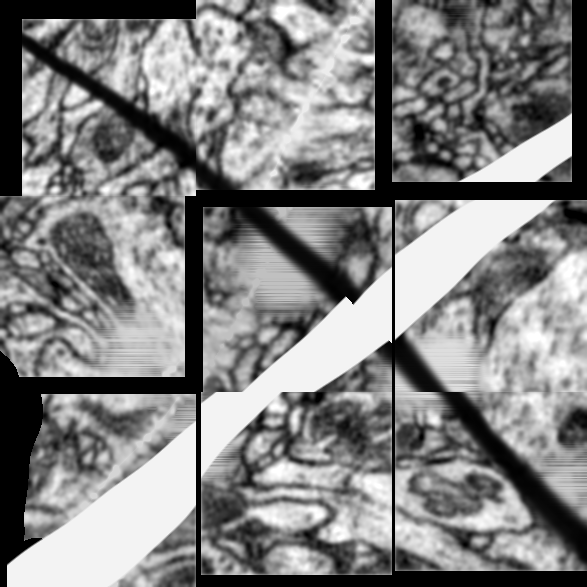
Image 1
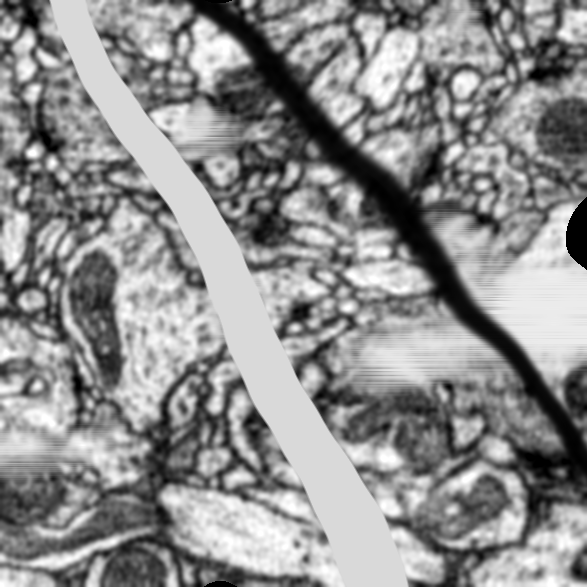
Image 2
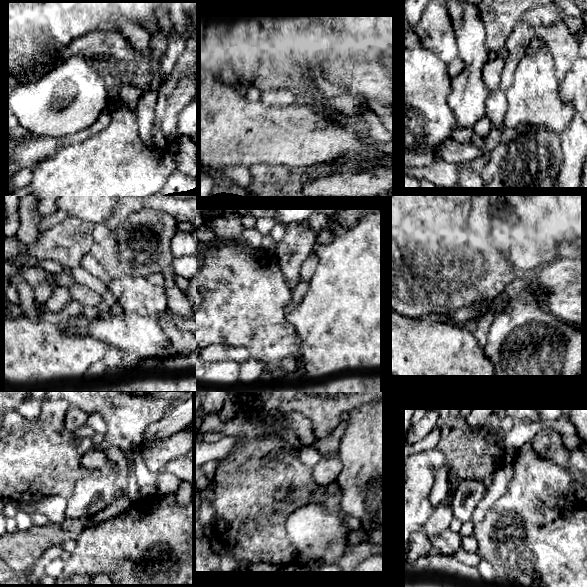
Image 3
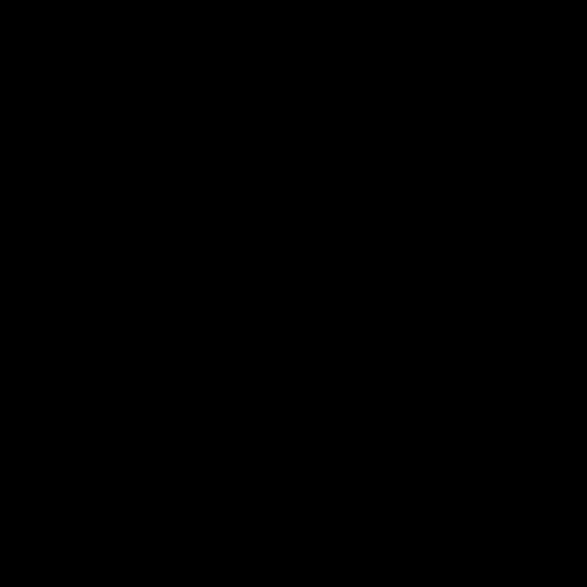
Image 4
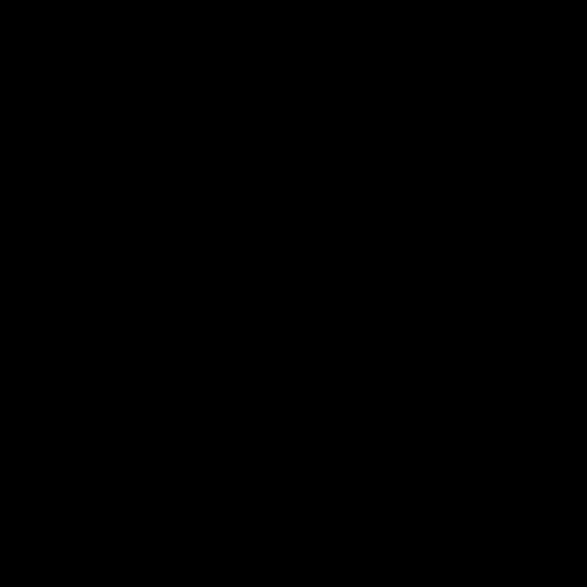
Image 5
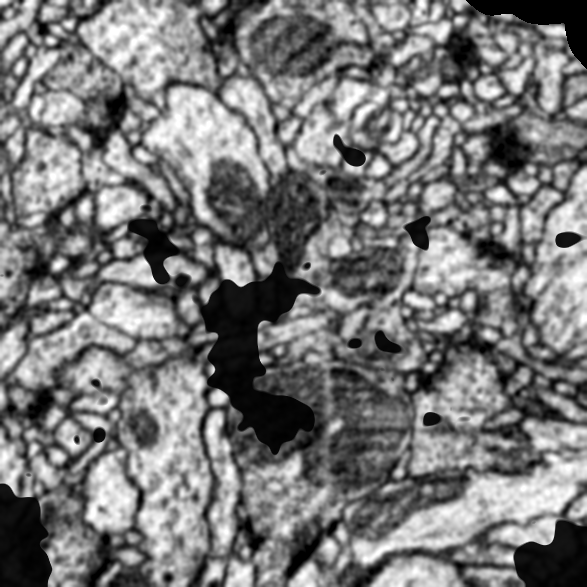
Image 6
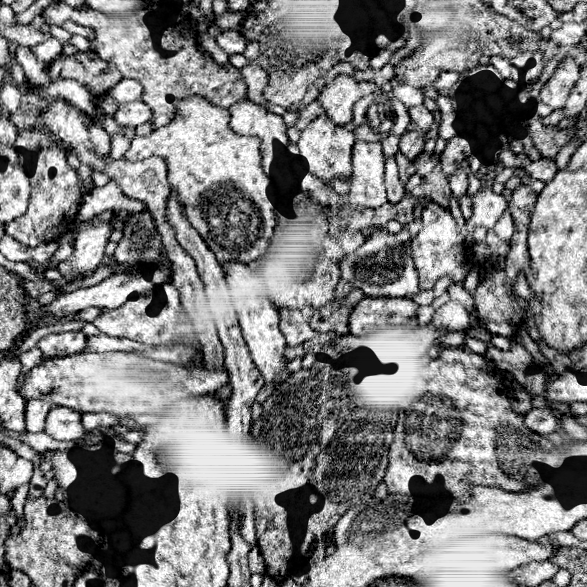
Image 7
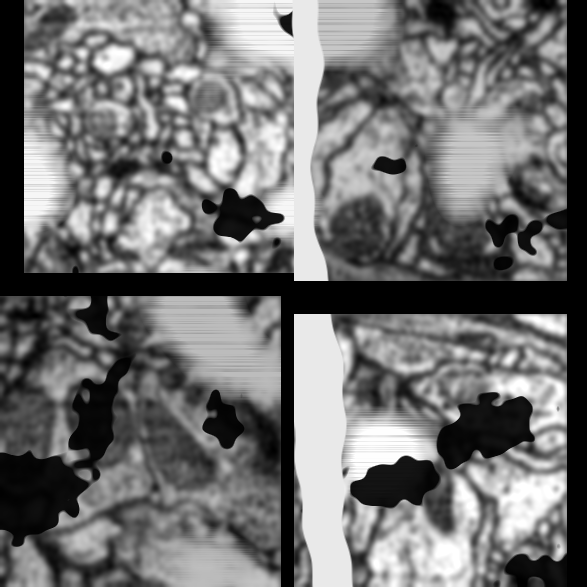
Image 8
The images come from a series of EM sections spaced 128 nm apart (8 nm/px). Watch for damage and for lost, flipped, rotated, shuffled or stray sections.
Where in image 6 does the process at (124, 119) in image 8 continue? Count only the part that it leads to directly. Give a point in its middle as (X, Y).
(439, 194)

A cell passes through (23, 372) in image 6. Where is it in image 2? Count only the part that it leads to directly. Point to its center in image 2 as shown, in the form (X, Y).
(23, 426)

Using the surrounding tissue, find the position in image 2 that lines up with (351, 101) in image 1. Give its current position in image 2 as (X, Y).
(376, 127)

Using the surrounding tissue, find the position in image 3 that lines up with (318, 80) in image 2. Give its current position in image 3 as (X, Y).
(519, 67)

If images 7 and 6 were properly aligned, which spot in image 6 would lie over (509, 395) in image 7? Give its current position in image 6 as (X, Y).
(504, 376)

